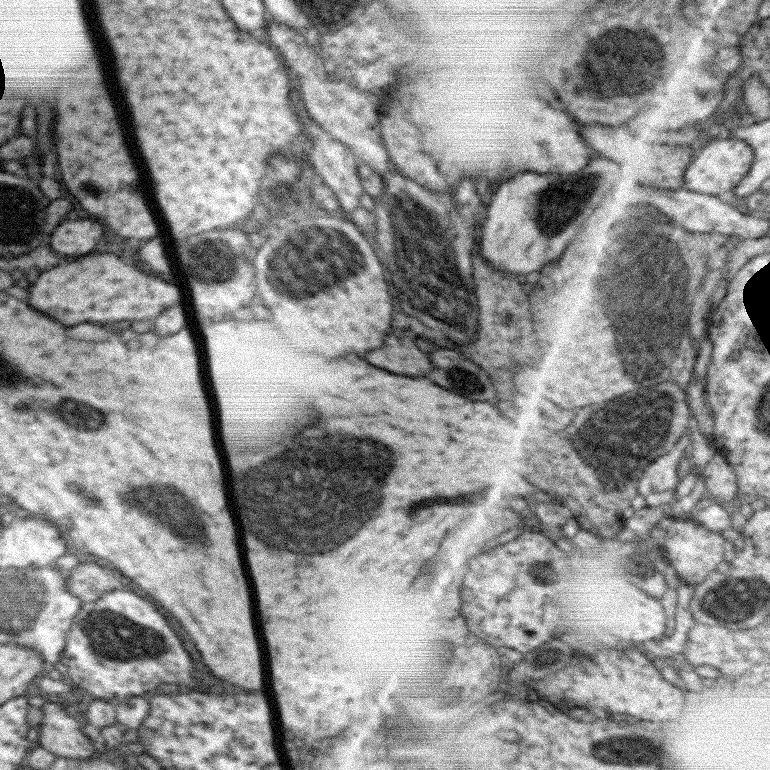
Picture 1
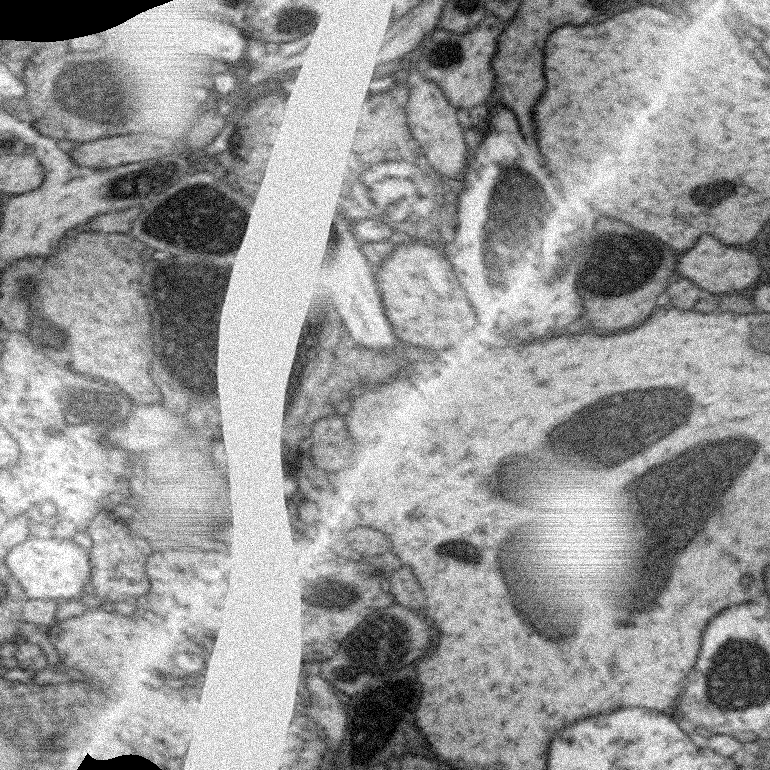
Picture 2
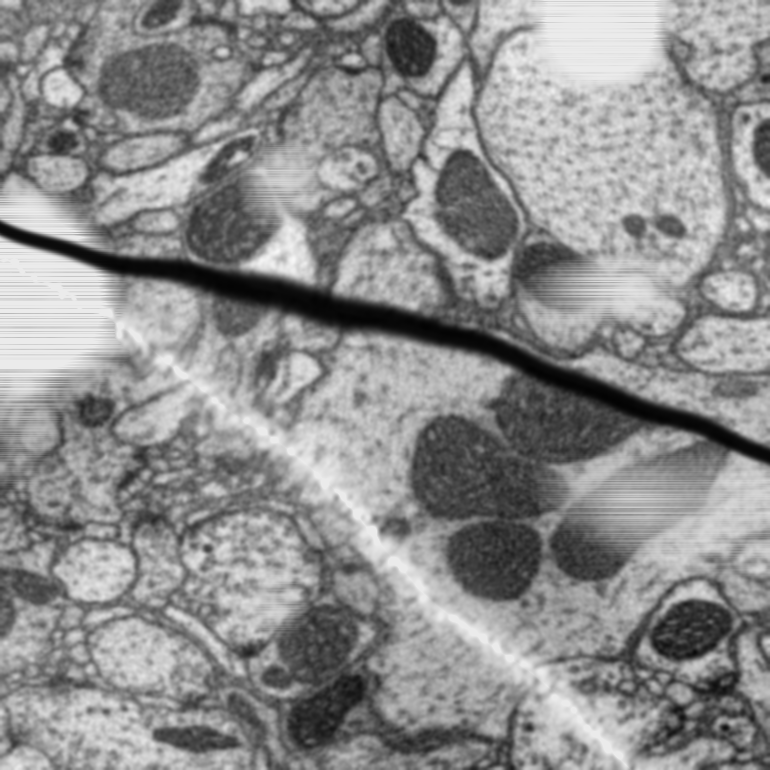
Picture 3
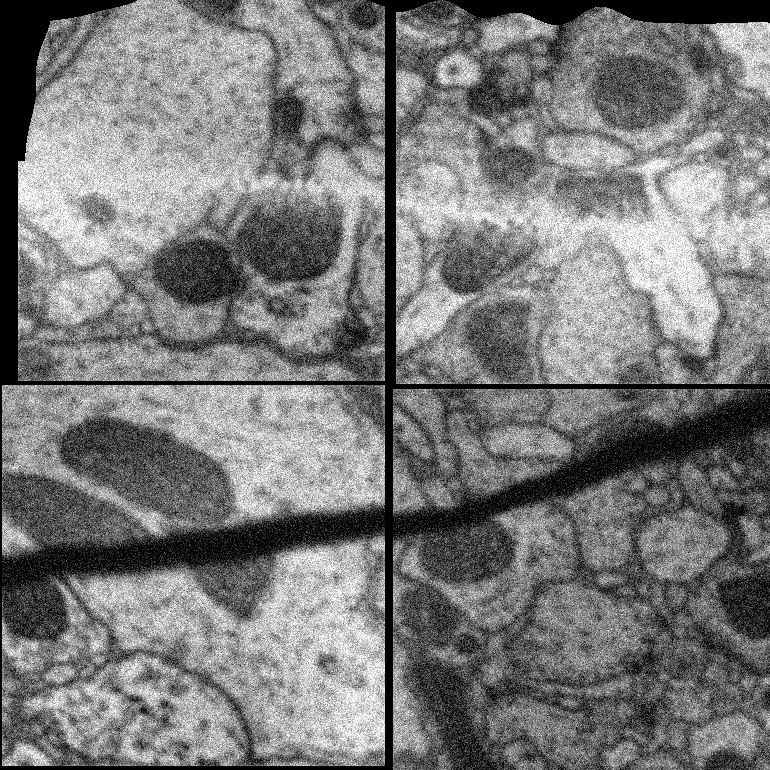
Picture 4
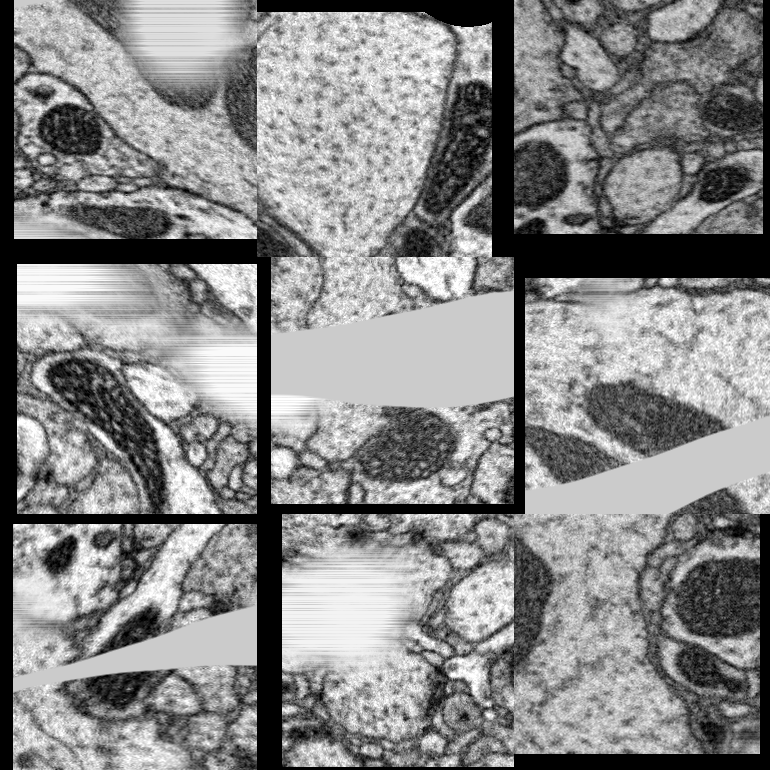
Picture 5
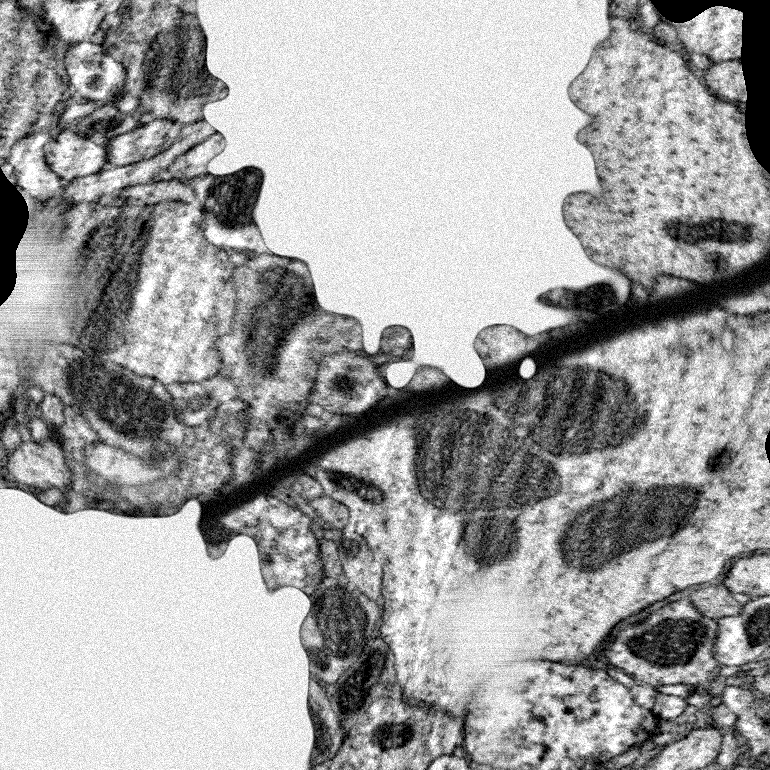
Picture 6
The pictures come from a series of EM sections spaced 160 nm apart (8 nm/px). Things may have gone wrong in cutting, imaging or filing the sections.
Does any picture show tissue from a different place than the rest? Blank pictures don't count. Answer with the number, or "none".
none

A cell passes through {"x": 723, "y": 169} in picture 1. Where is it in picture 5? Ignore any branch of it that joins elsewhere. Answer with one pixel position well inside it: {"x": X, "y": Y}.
{"x": 159, "y": 393}

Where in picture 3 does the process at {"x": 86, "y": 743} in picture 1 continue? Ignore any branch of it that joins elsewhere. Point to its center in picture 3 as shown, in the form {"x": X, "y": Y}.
{"x": 697, "y": 754}

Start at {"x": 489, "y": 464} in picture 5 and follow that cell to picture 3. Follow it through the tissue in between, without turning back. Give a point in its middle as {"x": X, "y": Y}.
{"x": 42, "y": 433}

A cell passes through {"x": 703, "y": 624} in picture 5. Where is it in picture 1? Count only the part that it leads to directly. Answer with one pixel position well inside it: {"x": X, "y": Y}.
{"x": 519, "y": 595}

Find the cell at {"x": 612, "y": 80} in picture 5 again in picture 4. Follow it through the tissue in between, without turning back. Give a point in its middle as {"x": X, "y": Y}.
{"x": 371, "y": 95}

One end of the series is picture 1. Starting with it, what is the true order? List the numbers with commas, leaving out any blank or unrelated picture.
1, 6, 3, 2, 4, 5

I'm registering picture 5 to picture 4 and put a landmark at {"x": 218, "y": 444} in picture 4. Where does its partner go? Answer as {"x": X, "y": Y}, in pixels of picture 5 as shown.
{"x": 753, "y": 401}

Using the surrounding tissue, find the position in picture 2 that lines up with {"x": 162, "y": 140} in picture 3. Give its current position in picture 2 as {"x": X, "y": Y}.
{"x": 108, "y": 146}

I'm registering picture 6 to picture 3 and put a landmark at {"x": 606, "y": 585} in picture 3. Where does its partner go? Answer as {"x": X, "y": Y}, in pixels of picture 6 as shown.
{"x": 599, "y": 591}

